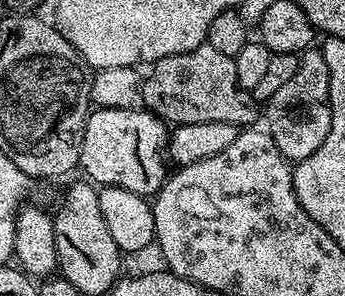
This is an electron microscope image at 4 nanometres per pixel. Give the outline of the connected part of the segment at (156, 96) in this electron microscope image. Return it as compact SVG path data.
M208 42L186 53L162 57L151 68L152 76L142 83L142 103L165 124L206 125L206 121L226 121L238 129L248 129L258 119L258 104L249 92L238 85L236 60L218 53Z

